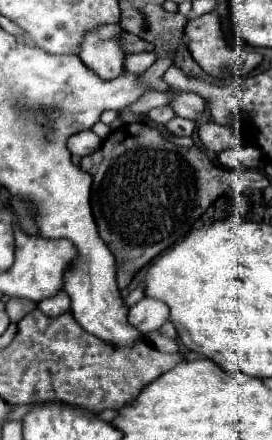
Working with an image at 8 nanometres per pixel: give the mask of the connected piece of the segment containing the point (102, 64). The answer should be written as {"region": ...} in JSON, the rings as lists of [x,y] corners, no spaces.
{"region":[[[103,24],[87,32],[87,36],[83,36],[83,44],[79,46],[79,58],[83,60],[83,64],[105,80],[115,78],[123,72],[125,56],[115,42],[115,34],[119,32],[119,24]]]}

